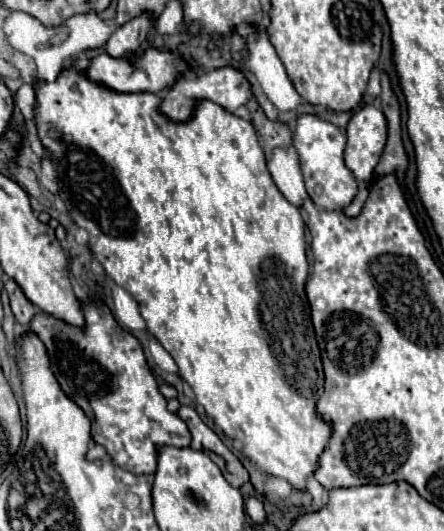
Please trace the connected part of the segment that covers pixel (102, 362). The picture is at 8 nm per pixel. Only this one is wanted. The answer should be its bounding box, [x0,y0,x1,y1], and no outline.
[28,303,190,475]

